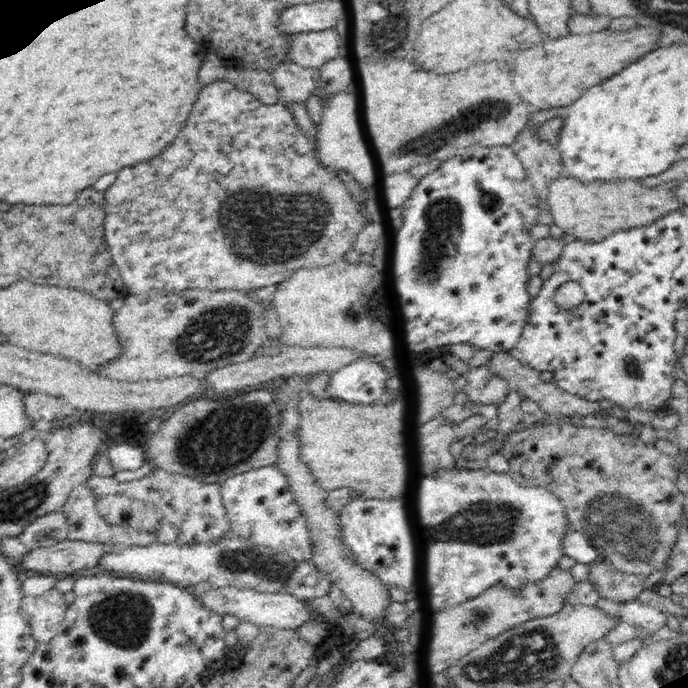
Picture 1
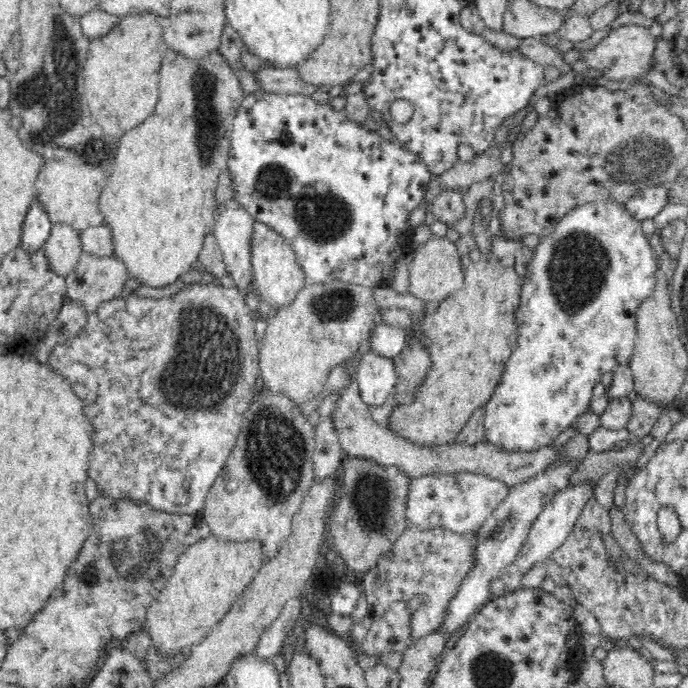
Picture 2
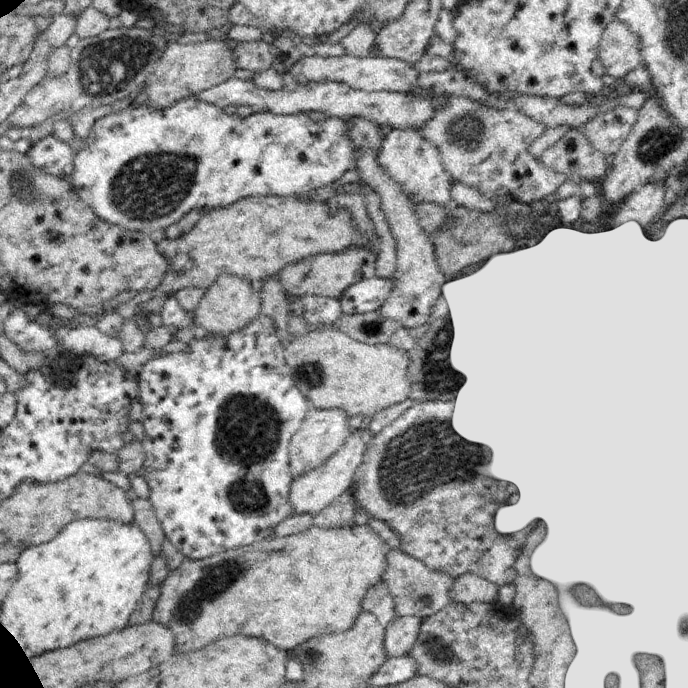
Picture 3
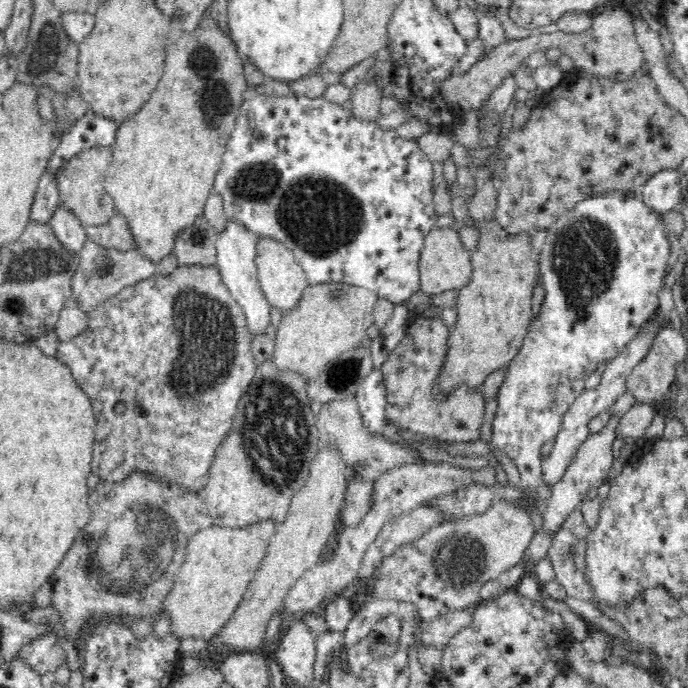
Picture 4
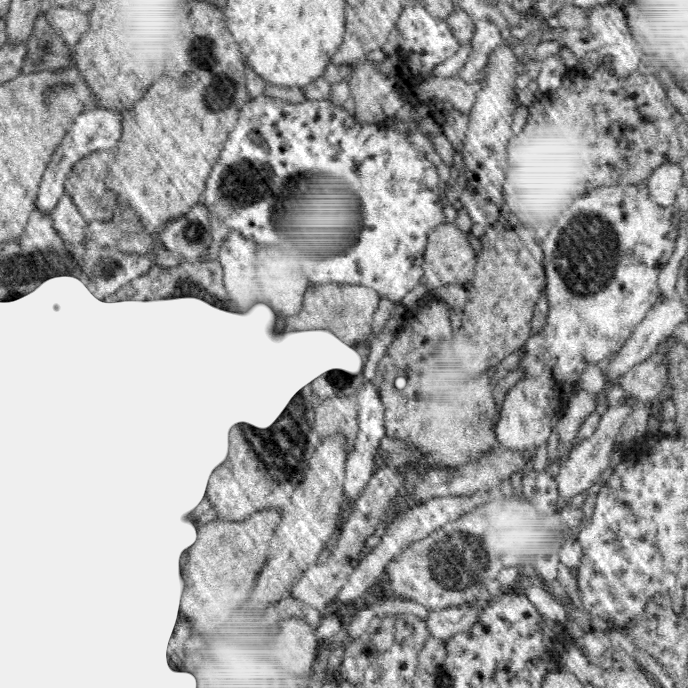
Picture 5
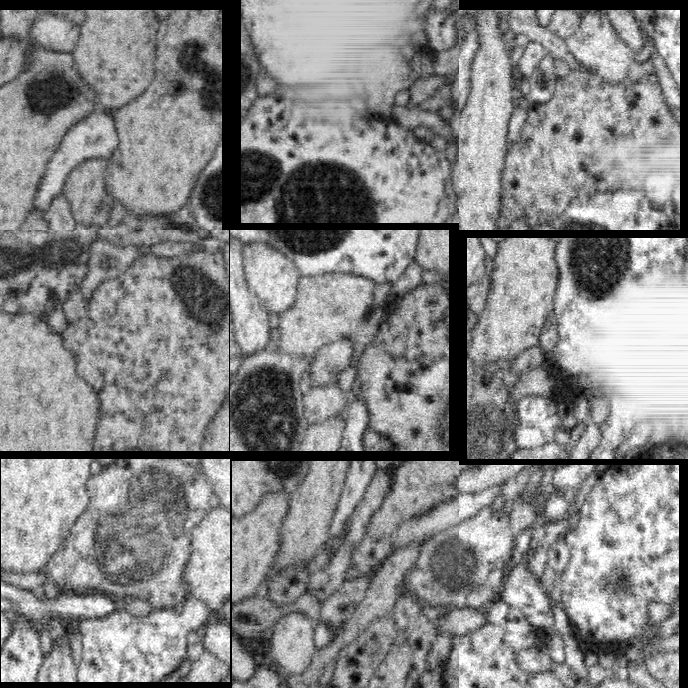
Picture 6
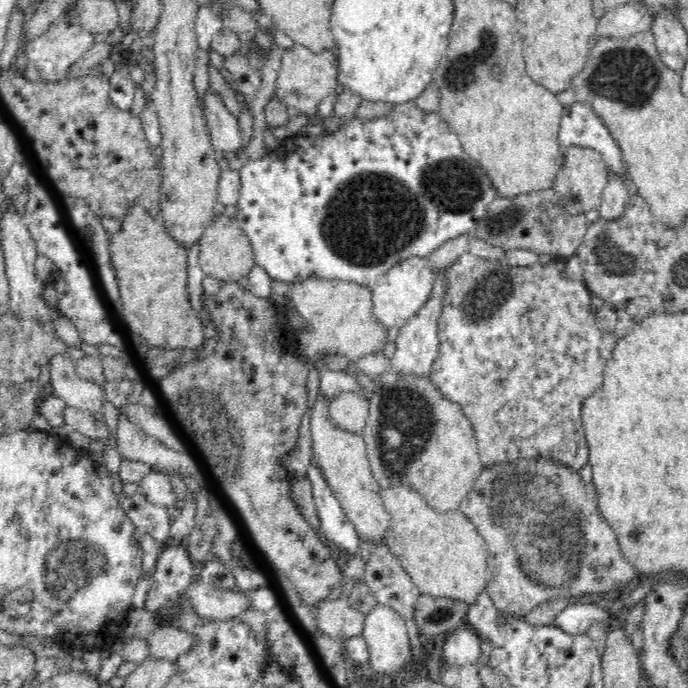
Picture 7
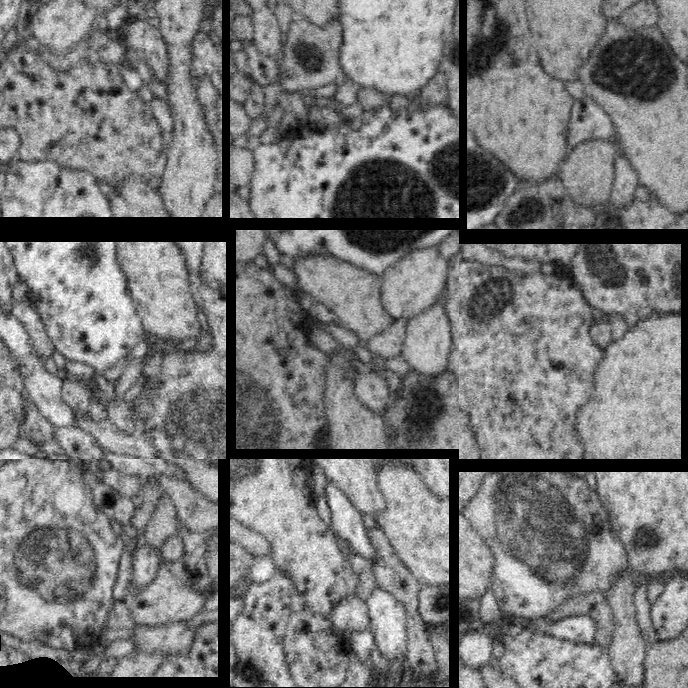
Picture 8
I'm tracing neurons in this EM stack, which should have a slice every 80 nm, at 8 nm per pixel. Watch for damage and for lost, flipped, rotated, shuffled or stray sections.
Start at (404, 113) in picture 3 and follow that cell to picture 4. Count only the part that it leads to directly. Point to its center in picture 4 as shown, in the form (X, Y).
(574, 425)

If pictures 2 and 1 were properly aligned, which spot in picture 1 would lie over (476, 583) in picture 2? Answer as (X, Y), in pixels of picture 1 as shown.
(197, 566)

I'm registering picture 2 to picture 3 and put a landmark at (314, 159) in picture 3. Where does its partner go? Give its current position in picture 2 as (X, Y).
(517, 416)

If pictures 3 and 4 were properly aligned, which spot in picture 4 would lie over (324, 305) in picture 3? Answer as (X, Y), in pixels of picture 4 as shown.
(388, 348)

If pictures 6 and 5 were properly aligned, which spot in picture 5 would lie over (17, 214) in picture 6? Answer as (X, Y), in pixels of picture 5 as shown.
(25, 204)

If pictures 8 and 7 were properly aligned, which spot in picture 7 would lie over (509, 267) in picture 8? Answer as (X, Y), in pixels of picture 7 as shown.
(512, 256)

